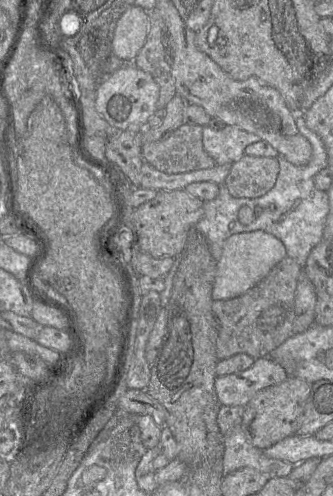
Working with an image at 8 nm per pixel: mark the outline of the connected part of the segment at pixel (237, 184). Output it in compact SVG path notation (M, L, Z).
M244 154L231 164L224 185L236 198L258 198L270 191L277 180L278 159Z

